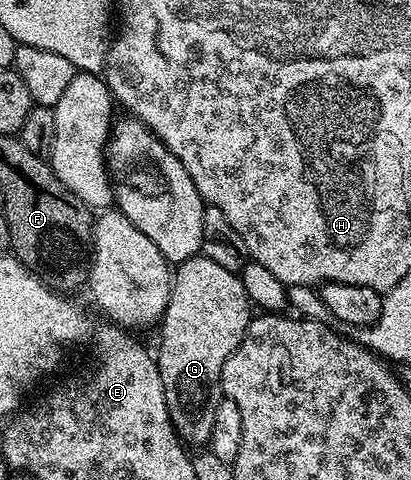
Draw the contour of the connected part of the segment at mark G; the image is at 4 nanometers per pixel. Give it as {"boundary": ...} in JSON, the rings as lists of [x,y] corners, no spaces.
{"boundary":[[[202,253],[175,264],[170,301],[164,310],[164,318],[158,323],[160,351],[157,350],[155,356],[156,364],[160,367],[162,389],[166,393],[166,409],[170,413],[170,421],[174,425],[176,434],[185,444],[193,443],[196,449],[211,444],[214,413],[218,413],[218,405],[222,398],[220,389],[222,365],[226,357],[230,357],[230,353],[238,349],[253,318],[253,303],[248,299],[241,276],[237,272],[222,269],[222,265],[210,261]]]}

